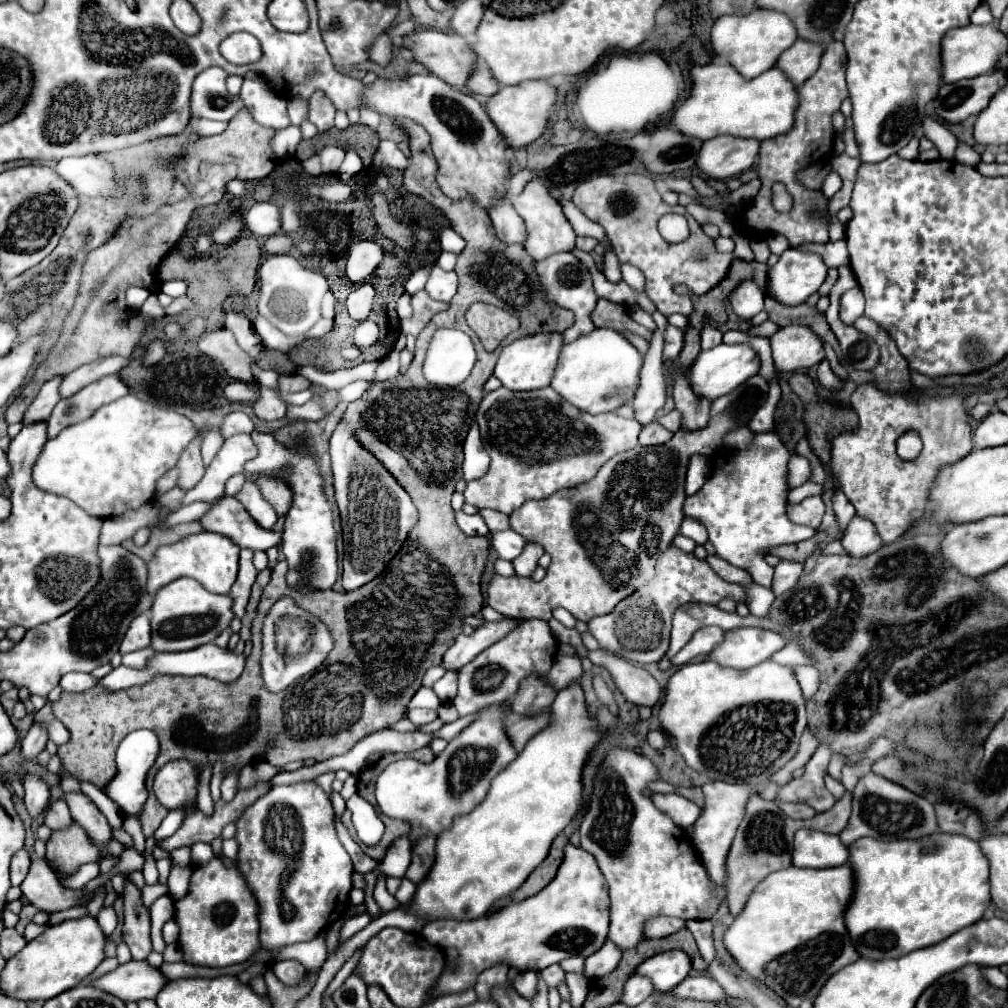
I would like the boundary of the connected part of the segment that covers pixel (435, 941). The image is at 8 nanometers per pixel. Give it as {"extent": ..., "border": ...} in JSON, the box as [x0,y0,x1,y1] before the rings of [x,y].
{"extent":[422,843,610,1003],"border":[[[568,843],[556,877],[540,893],[520,903],[498,907],[474,921],[442,919],[432,921],[422,929],[422,937],[430,945],[438,945],[444,951],[458,951],[454,963],[450,963],[448,957],[444,959],[444,969],[438,983],[430,989],[426,1003],[474,987],[484,969],[500,963],[518,971],[540,971],[566,957],[588,957],[596,953],[608,937],[608,907],[610,897],[606,879],[600,873],[596,859],[582,847]]]}

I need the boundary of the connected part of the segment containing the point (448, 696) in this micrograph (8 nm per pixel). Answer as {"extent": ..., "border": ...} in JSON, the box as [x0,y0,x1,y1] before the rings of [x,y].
{"extent":[432,671,456,701],"border":[[[448,671],[432,689],[436,691],[436,695],[442,699],[442,701],[452,701],[454,699],[454,693],[456,693],[456,673],[454,671]]]}

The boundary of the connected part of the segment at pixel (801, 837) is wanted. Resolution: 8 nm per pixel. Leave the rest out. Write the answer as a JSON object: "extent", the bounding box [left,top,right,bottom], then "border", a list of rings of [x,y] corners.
{"extent":[792,829,848,867],"border":[[[800,829],[794,837],[792,865],[794,867],[840,867],[848,863],[848,847],[842,847],[838,835],[826,835],[822,831]]]}

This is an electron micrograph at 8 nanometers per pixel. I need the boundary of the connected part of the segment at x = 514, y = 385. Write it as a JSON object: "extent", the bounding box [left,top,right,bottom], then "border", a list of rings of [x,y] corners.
{"extent":[494,333,562,391],"border":[[[536,333],[530,337],[520,337],[506,345],[500,353],[494,375],[502,381],[504,387],[512,391],[534,391],[550,385],[550,377],[554,373],[554,365],[558,361],[558,353],[562,349],[560,333]]]}

